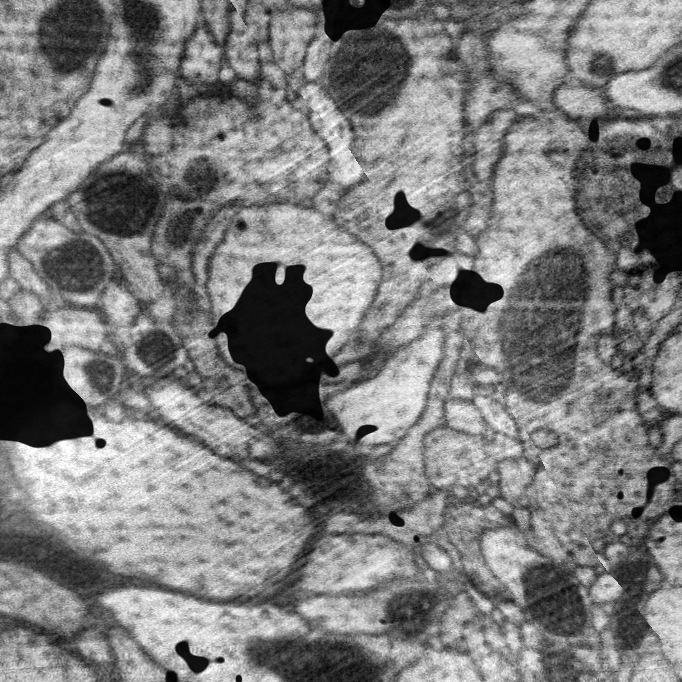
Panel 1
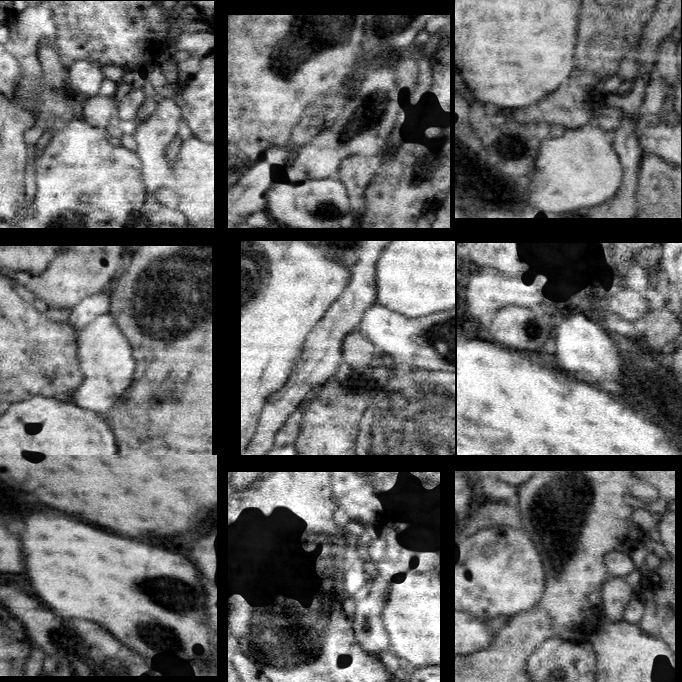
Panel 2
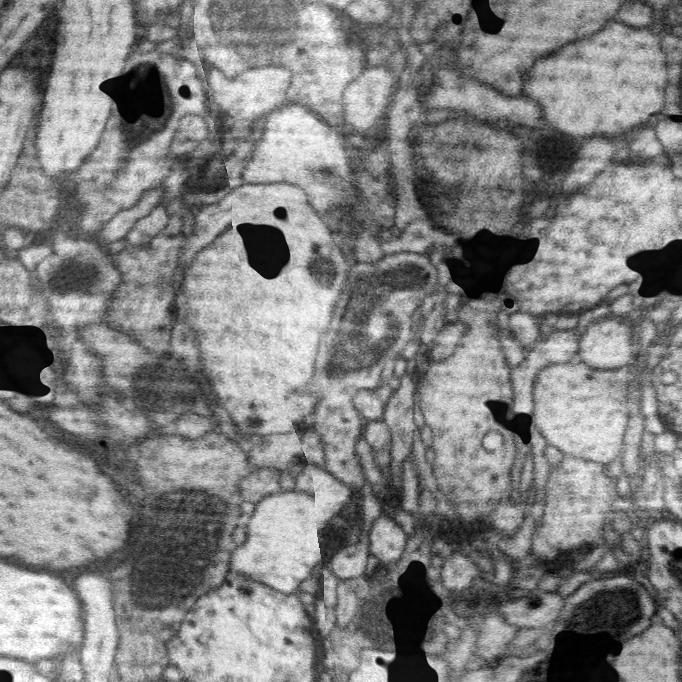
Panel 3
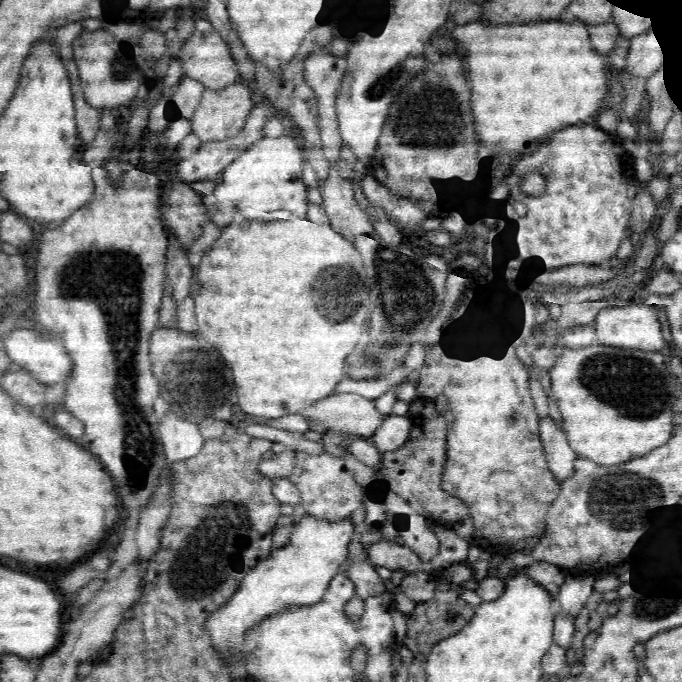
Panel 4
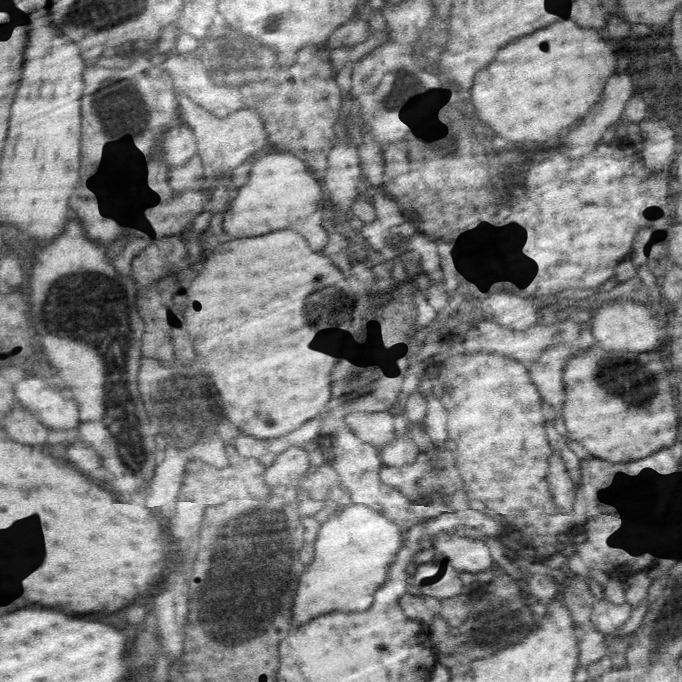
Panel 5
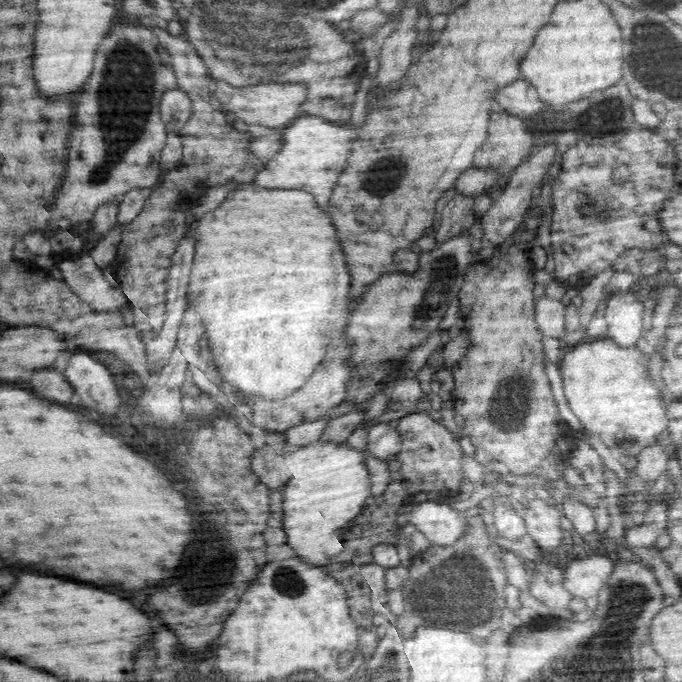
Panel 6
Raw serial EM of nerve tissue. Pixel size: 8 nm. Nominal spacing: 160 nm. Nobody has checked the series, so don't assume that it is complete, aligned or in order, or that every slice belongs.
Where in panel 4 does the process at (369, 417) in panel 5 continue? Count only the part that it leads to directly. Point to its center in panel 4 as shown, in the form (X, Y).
(347, 413)

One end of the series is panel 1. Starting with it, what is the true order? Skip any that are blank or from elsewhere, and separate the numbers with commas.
1, 2, 6, 3, 5, 4

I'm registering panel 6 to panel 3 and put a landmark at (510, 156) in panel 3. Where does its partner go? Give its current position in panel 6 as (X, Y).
(501, 141)

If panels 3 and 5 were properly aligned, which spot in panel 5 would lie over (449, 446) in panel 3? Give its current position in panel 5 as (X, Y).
(492, 457)

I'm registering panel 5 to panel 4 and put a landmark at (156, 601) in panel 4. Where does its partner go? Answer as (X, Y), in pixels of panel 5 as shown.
(194, 637)

